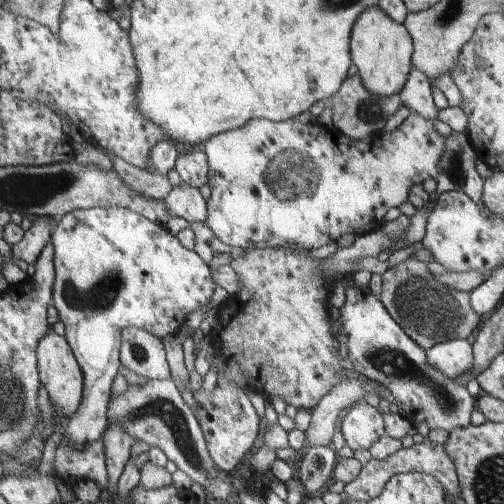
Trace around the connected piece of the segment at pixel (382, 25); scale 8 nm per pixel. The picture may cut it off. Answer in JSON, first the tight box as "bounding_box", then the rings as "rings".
{"bounding_box":[352,4,411,96],"rings":[[[378,4],[367,8],[356,22],[352,34],[352,58],[363,78],[365,88],[377,96],[398,94],[407,82],[409,56],[411,56],[411,37],[403,24],[393,22]]]}

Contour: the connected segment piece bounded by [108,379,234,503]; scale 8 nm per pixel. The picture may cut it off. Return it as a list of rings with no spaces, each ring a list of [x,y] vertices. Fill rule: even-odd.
[[[150,379],[145,386],[129,387],[123,396],[112,396],[108,420],[121,422],[131,436],[148,443],[151,448],[161,448],[180,470],[203,487],[209,497],[221,503],[231,501],[229,494],[234,488],[229,481],[221,480],[221,471],[211,458],[202,426],[173,380]]]

